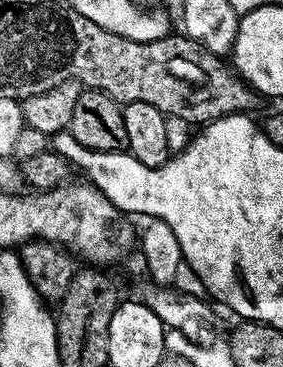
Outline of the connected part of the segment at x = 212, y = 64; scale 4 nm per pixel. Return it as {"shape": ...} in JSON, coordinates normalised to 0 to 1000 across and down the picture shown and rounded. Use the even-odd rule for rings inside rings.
{"shape":[[[304,65],[304,93],[283,114],[283,223],[293,237],[350,245],[406,267],[424,283],[452,278],[505,278],[565,294],[565,305],[590,316],[636,316],[636,327],[664,327],[678,338],[756,332],[809,311],[862,311],[894,302],[894,289],[919,278],[915,259],[841,210],[809,177],[799,180],[781,155],[735,131],[721,131],[693,109],[661,104],[654,90],[615,87],[565,109],[534,114],[484,114],[452,109],[438,98],[382,98],[382,84],[353,87],[332,65]]]}

